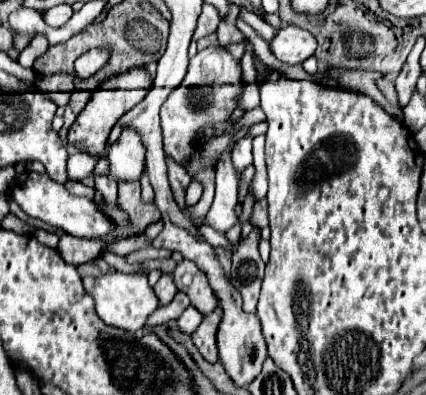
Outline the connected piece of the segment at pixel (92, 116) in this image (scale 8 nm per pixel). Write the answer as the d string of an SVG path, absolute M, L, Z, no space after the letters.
M98 88L96 92L92 92L86 108L82 110L82 114L72 124L72 128L68 132L68 144L80 146L88 154L98 156L106 148L106 140L108 140L112 126L124 116L124 112L128 112L128 108L134 108L140 100L144 100L146 94L148 94L146 88L134 88L134 90L104 90L104 88Z

